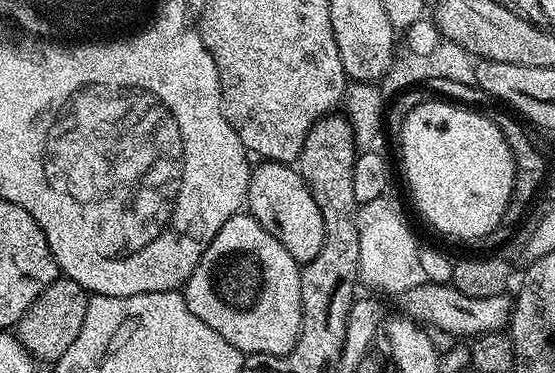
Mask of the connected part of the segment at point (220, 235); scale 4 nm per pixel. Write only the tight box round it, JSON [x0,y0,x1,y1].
[183,212,301,355]

